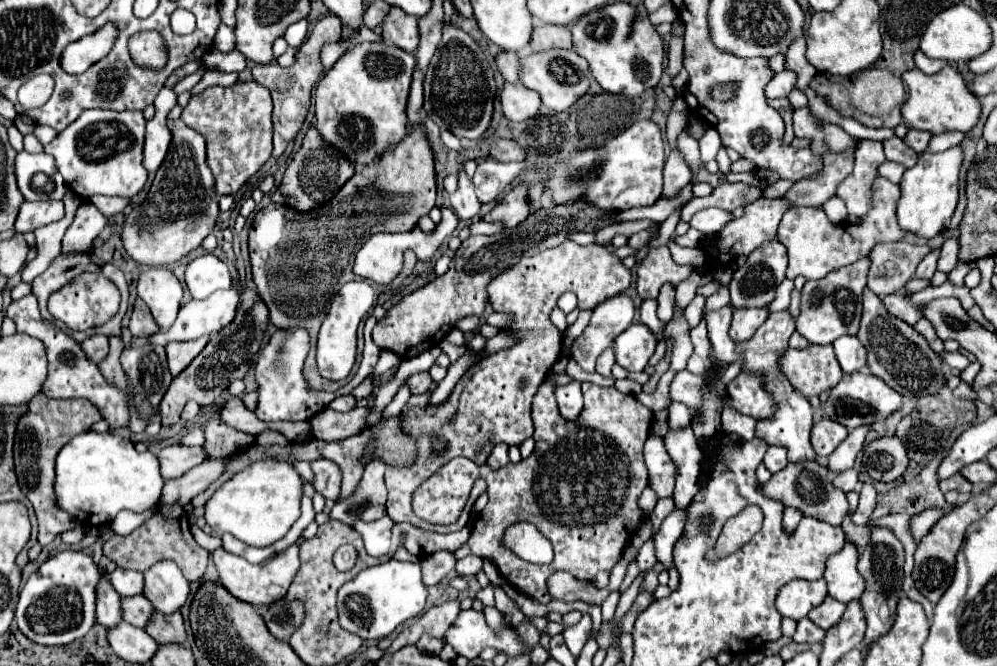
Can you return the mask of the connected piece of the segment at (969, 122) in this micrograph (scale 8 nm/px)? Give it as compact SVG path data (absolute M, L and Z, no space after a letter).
M945 67L935 75L925 75L923 71L913 69L903 73L903 81L909 87L909 99L905 101L901 113L903 113L903 121L909 127L939 135L945 131L969 133L977 125L981 117L981 101L977 95L973 95L965 77L957 69Z

